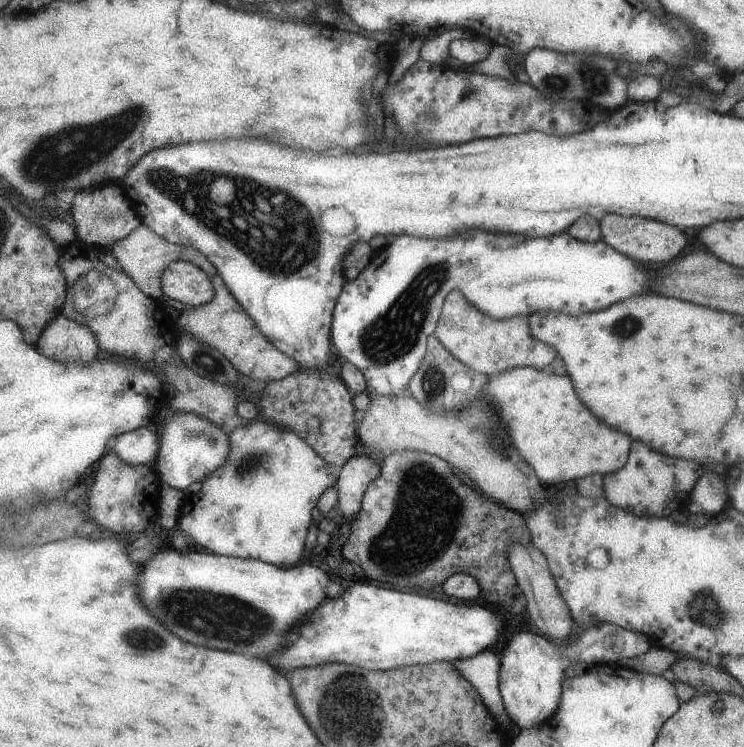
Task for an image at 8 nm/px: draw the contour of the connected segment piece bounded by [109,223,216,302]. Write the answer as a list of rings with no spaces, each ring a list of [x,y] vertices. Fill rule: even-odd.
[[[140,223],[128,236],[117,240],[115,244],[111,244],[109,252],[115,259],[115,262],[121,266],[121,270],[128,275],[146,295],[151,298],[157,298],[159,302],[165,299],[159,286],[161,283],[161,274],[169,265],[169,262],[175,262],[175,260],[191,262],[195,266],[200,267],[202,271],[205,271],[205,274],[210,278],[216,274],[216,267],[208,261],[208,258],[205,258],[205,255],[201,251],[195,250],[193,247],[169,242],[161,238],[160,235],[157,235],[155,231],[143,223]]]

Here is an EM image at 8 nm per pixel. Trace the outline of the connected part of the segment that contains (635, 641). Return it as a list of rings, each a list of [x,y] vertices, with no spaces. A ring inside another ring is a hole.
[[[611,624],[593,625],[578,630],[575,636],[563,644],[555,644],[545,636],[521,632],[513,634],[505,642],[499,658],[497,688],[503,708],[515,724],[515,731],[531,730],[549,721],[560,706],[561,678],[565,668],[573,662],[587,664],[611,664],[625,658],[639,657],[650,647],[645,634],[621,630]]]

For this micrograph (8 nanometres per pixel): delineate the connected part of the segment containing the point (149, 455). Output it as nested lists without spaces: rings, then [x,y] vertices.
[[[152,427],[137,428],[113,439],[112,452],[131,466],[154,466],[159,449],[158,438]]]

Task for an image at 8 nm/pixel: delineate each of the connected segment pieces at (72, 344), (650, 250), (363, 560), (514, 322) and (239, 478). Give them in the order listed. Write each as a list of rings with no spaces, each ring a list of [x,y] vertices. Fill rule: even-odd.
[[[57,316],[44,326],[35,346],[47,358],[57,358],[61,362],[93,360],[100,347],[88,326],[82,322],[75,324],[64,316]]]
[[[609,214],[609,218],[601,216],[598,223],[603,242],[607,246],[611,246],[613,250],[617,250],[641,264],[665,264],[665,262],[673,260],[683,250],[683,246],[687,242],[687,238],[681,230],[651,218]]]
[[[393,451],[393,453],[385,456],[381,460],[381,474],[376,478],[375,481],[372,481],[371,484],[365,489],[363,494],[363,501],[361,502],[361,510],[350,524],[351,529],[349,530],[349,535],[346,541],[343,543],[341,548],[341,554],[347,558],[347,560],[353,560],[355,564],[359,564],[365,572],[367,578],[375,580],[373,584],[389,584],[389,586],[397,586],[399,590],[413,590],[413,588],[423,588],[423,590],[431,590],[435,586],[439,586],[443,581],[447,580],[448,577],[451,577],[455,573],[463,573],[477,578],[481,590],[485,586],[485,594],[487,594],[487,600],[485,602],[491,602],[493,604],[493,610],[525,610],[526,598],[521,598],[521,594],[517,594],[517,586],[515,586],[515,579],[513,574],[511,574],[512,568],[511,564],[507,564],[507,559],[505,558],[505,546],[509,550],[511,544],[523,544],[523,546],[531,545],[530,534],[525,526],[524,518],[522,514],[519,514],[517,511],[511,508],[504,508],[501,504],[497,502],[487,502],[483,500],[479,494],[475,494],[471,488],[467,488],[467,485],[463,484],[453,472],[451,468],[447,466],[447,462],[444,459],[421,452],[421,451]]]
[[[457,290],[449,292],[449,298],[445,298],[445,306],[440,312],[432,335],[438,338],[457,360],[485,378],[494,373],[501,373],[503,368],[531,367],[539,370],[549,366],[555,358],[552,346],[537,342],[537,339],[529,334],[527,318],[513,316],[507,320],[493,320],[487,314],[479,312],[473,304],[469,304],[465,296]]]
[[[257,420],[257,422],[243,422],[241,426],[235,426],[228,434],[229,456],[225,458],[225,462],[223,462],[217,470],[212,470],[208,477],[202,478],[201,488],[195,494],[186,497],[191,498],[191,500],[185,499],[185,501],[189,501],[189,508],[181,507],[179,530],[189,539],[192,546],[208,551],[209,553],[263,561],[276,567],[279,567],[279,564],[285,564],[285,567],[291,567],[293,562],[299,560],[299,554],[301,554],[301,550],[303,550],[305,532],[307,532],[307,526],[311,524],[311,510],[315,508],[315,502],[319,500],[319,496],[324,492],[325,488],[333,486],[335,478],[333,478],[333,474],[331,474],[331,470],[329,470],[325,459],[315,454],[311,446],[307,446],[307,444],[305,444],[297,434],[293,434],[291,430],[281,429],[268,421]]]

